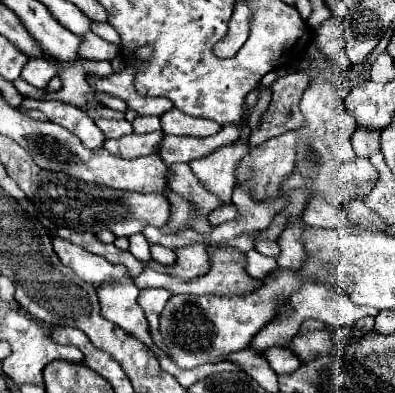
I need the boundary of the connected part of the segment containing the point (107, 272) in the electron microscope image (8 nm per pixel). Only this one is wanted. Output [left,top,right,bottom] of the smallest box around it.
[52,238,126,286]

